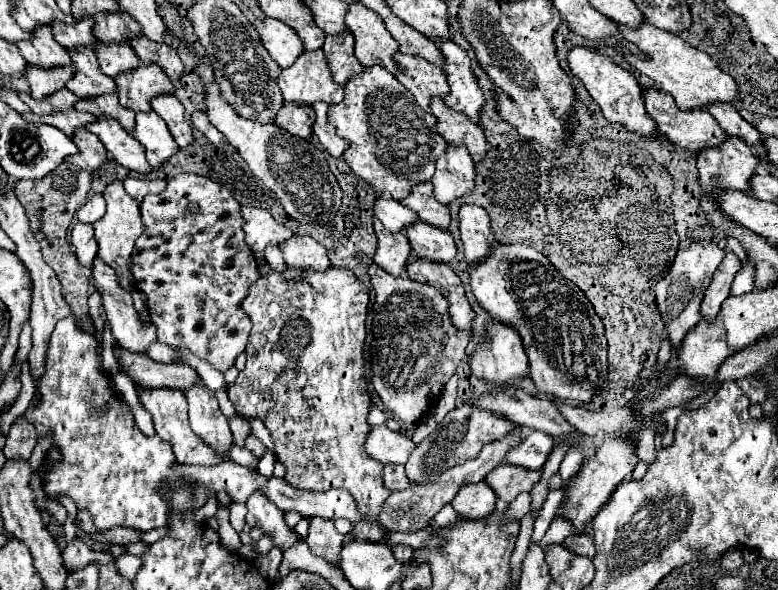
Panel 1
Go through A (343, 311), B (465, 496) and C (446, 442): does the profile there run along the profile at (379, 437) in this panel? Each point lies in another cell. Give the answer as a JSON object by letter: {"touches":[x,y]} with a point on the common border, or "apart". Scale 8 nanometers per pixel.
{"A":{"touches":[368,453]},"B":"apart","C":{"touches":[409,454]}}

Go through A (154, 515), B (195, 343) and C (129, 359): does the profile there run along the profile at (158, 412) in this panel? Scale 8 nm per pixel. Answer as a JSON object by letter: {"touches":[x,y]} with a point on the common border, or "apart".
{"A":{"touches":[185,463]},"B":"apart","C":{"touches":[163,386]}}

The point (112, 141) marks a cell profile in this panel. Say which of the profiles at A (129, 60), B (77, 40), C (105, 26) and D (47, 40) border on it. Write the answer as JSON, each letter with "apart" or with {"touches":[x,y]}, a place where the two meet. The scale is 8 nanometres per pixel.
{"A":"apart","B":"apart","C":"apart","D":"apart"}

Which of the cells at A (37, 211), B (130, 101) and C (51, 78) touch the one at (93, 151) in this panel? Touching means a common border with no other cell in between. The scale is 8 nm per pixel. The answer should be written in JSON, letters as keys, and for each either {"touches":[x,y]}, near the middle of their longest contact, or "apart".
{"A":{"touches":[78,166]},"B":"apart","C":"apart"}

